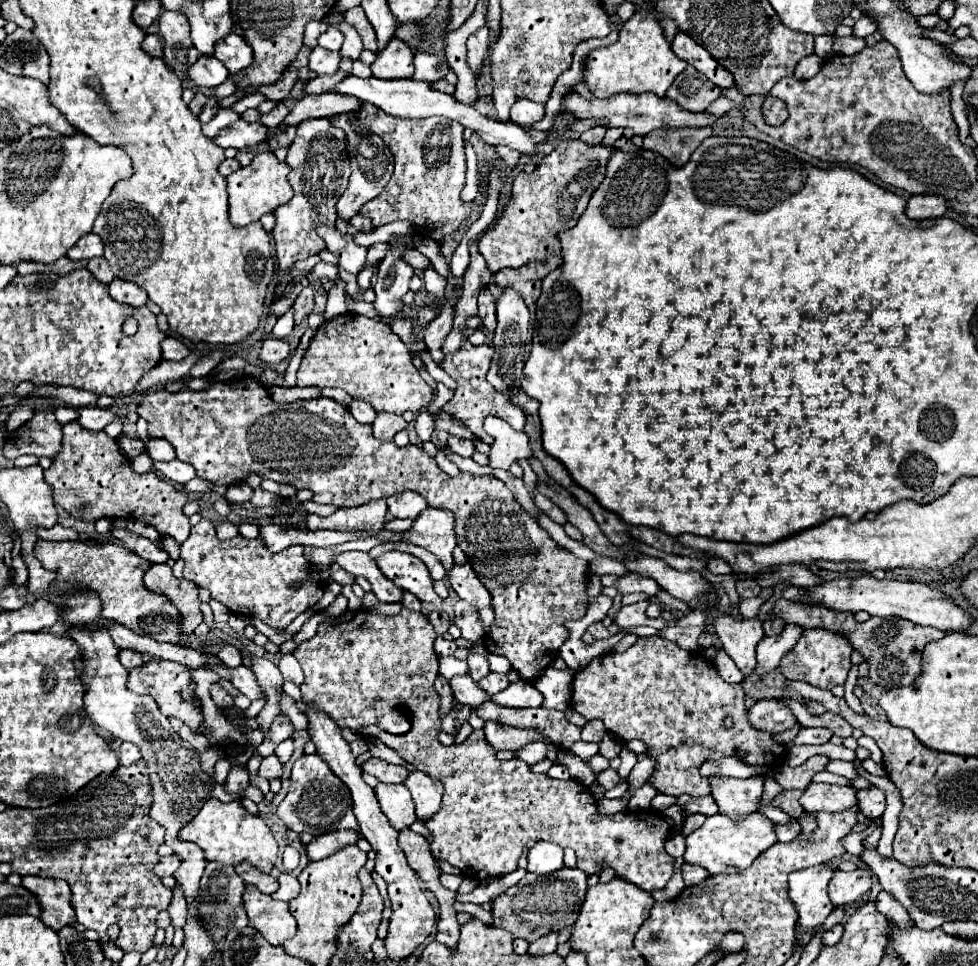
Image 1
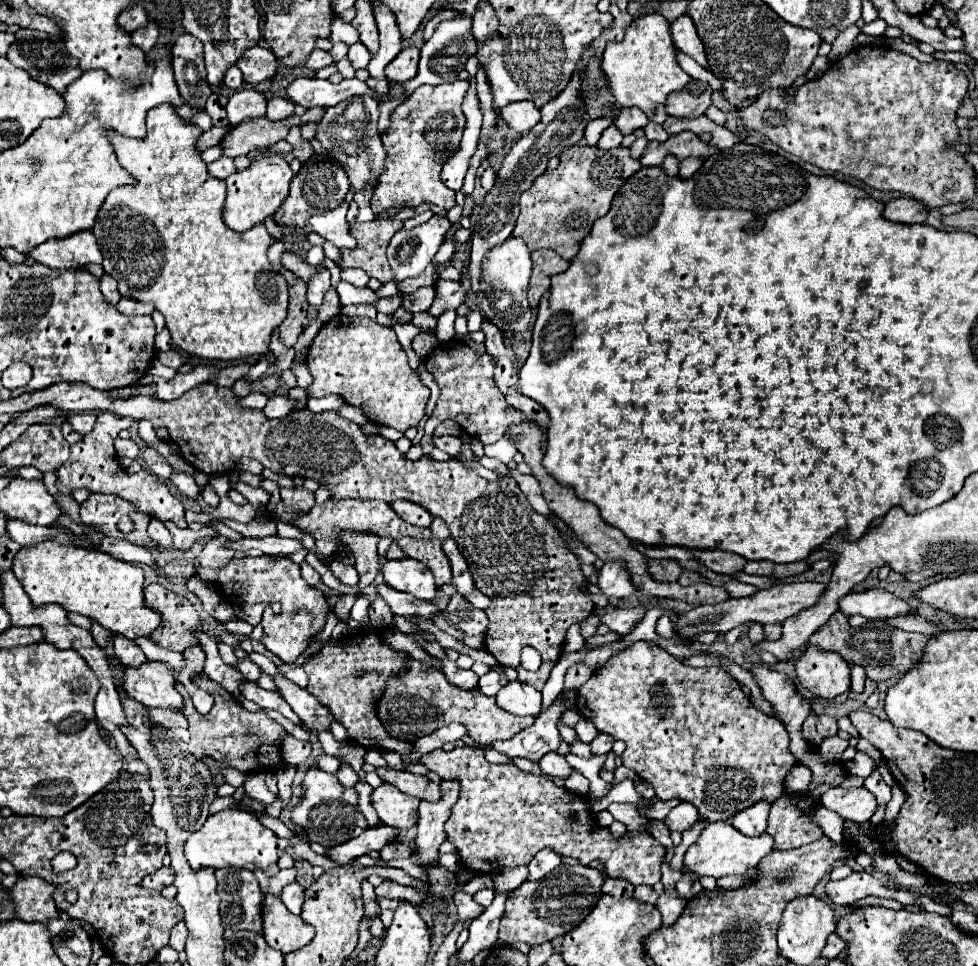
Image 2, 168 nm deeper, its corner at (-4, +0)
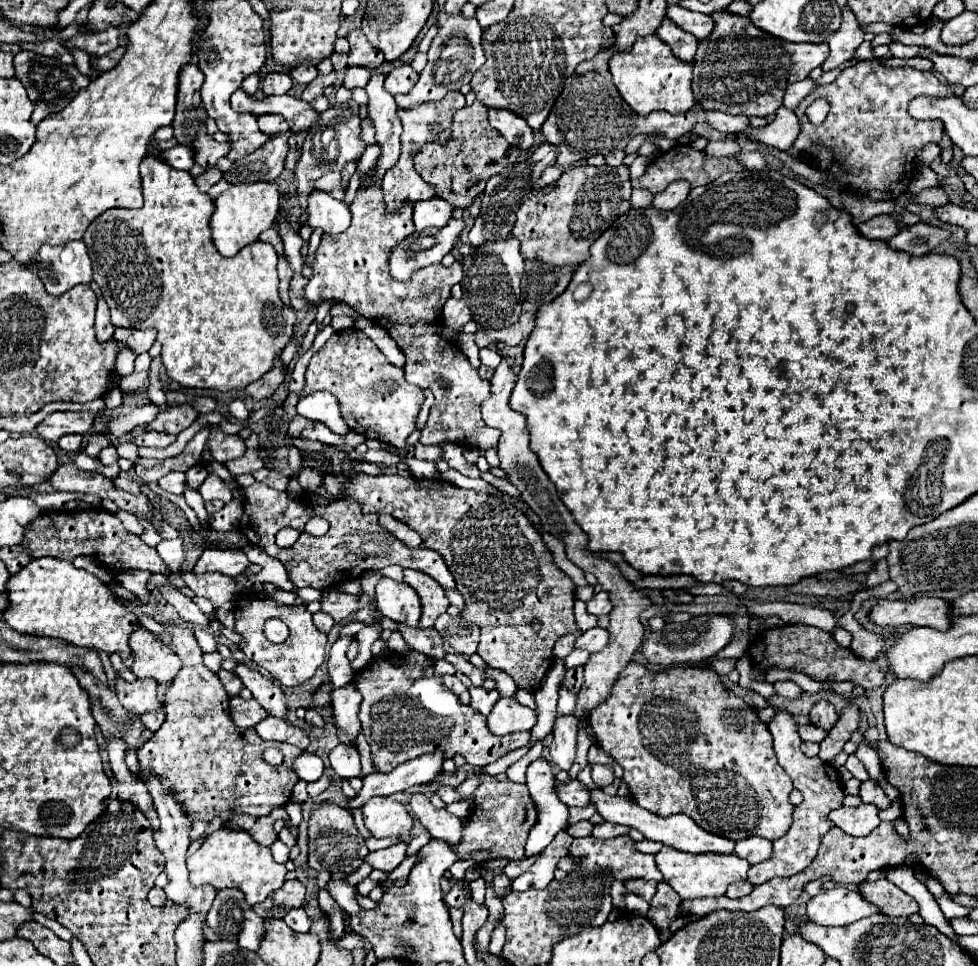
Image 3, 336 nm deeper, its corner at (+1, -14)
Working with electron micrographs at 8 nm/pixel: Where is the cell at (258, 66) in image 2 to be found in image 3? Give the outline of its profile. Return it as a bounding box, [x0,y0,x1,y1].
[262,72,292,96]

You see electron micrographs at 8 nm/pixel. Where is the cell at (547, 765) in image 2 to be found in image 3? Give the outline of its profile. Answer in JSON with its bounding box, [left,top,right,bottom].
[554,780,590,806]

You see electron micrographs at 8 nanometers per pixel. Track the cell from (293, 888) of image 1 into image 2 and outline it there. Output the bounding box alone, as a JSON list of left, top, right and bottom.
[281,882,305,914]

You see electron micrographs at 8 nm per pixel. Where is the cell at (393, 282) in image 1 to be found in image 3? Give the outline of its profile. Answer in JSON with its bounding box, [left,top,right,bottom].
[388,218,464,282]

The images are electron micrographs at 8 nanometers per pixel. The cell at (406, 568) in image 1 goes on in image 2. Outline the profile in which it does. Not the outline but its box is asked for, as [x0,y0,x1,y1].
[381,558,437,602]

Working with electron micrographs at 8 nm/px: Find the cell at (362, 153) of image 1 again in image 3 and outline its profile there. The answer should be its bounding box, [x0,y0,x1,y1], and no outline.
[296,100,366,196]

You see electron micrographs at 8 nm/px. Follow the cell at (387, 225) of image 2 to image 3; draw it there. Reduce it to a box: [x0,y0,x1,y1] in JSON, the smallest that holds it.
[304,66,500,450]

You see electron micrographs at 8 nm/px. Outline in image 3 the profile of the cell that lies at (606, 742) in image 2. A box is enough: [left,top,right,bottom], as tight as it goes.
[592,764,614,788]

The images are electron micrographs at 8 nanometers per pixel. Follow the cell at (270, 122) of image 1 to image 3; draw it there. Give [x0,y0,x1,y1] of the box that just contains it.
[258,114,288,136]

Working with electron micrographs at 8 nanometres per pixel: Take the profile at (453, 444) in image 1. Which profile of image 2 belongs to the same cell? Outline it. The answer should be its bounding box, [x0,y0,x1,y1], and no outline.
[433,436,461,458]

